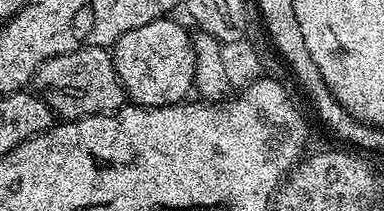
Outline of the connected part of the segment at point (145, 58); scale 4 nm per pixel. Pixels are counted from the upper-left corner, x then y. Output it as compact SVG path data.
M165 16L158 19L152 20L148 24L143 24L138 28L134 28L130 32L125 32L120 36L118 42L114 43L112 46L112 53L114 56L114 67L116 72L120 76L122 81L122 86L126 90L126 97L135 106L177 106L185 101L187 101L188 95L186 93L191 93L194 90L194 73L196 72L196 62L197 55L194 54L194 40L191 31L186 31L184 27L178 22L173 22L173 17Z

